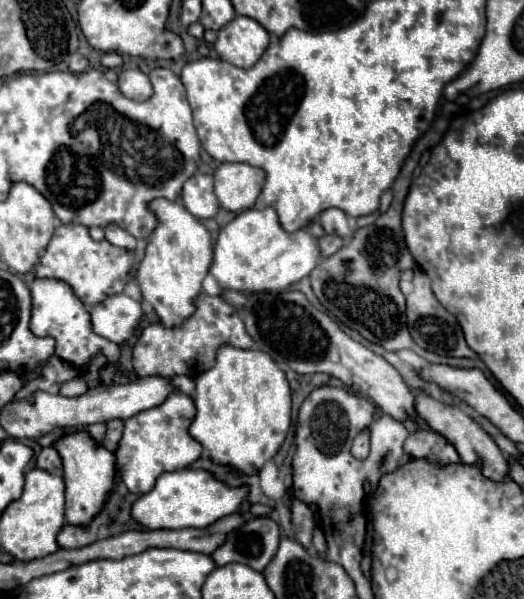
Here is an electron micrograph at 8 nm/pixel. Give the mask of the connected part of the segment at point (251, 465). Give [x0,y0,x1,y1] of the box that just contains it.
[189,344,291,474]

